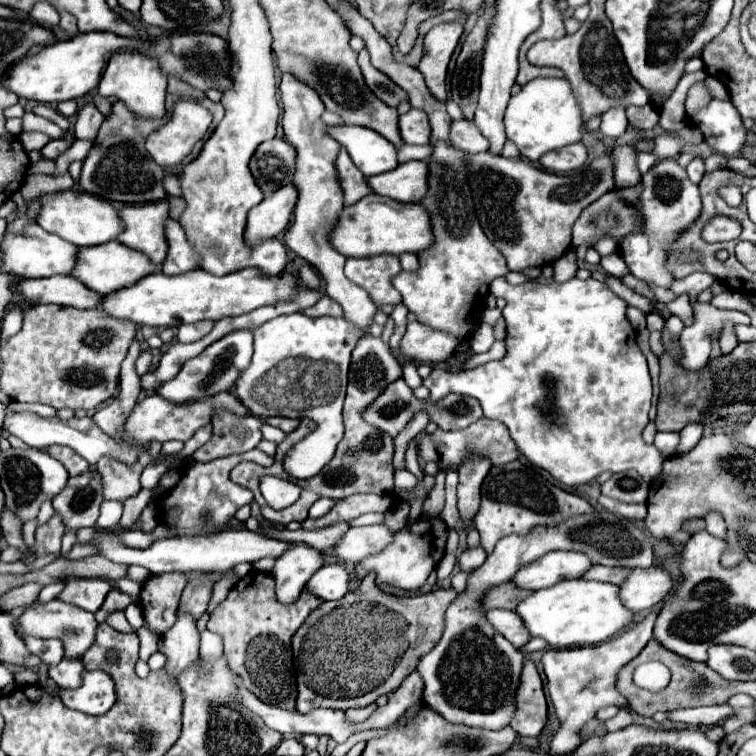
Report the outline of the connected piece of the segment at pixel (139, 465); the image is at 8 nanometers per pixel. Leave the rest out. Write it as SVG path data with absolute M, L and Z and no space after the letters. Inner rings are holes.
M141 449L141 459L135 465L123 465L111 457L101 457L97 461L97 471L103 475L105 499L125 501L129 497L135 497L141 491L139 485L141 471L145 469L145 465L155 461L157 459L151 459L145 449Z

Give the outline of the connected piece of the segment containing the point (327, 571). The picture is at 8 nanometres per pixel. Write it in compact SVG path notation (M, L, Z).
M325 565L307 581L305 587L309 587L313 595L321 595L321 599L333 601L349 593L349 583L351 573L345 565Z

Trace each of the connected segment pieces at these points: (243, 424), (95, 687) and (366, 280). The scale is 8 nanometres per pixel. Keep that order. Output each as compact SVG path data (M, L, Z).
M215 411L211 425L213 425L213 437L209 443L205 443L201 449L193 453L195 461L213 461L219 457L239 455L245 453L261 441L261 419L255 415L239 417L231 411Z
M83 671L81 687L77 689L57 689L57 697L69 709L77 709L87 715L103 715L115 703L115 683L105 671Z
M375 255L365 259L347 259L345 275L363 287L377 307L387 303L401 303L399 291L391 285L391 279L401 271L397 255Z

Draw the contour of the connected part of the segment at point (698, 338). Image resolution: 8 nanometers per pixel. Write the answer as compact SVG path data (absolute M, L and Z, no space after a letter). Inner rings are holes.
M693 303L693 323L681 331L681 347L683 359L681 365L685 369L701 369L709 361L711 351L711 335L721 331L725 323L745 323L749 325L751 319L739 311L723 311L713 307L711 303Z

